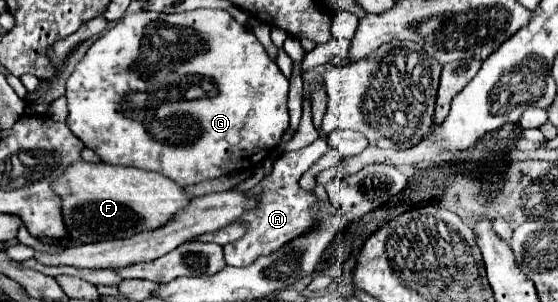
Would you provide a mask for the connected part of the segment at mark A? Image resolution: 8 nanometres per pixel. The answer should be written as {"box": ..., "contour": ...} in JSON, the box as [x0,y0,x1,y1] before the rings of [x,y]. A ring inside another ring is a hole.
{"box":[223,137,328,267],"contour":[[[318,137],[312,145],[300,149],[300,151],[290,151],[280,155],[280,159],[274,163],[274,169],[270,175],[266,175],[258,187],[254,187],[252,191],[258,197],[258,207],[254,211],[250,211],[250,215],[244,215],[240,221],[248,223],[248,231],[242,239],[228,243],[223,247],[224,258],[227,265],[234,267],[242,267],[252,263],[258,255],[270,255],[276,249],[280,249],[284,243],[292,241],[294,237],[306,233],[312,225],[312,207],[318,201],[318,197],[314,197],[312,193],[306,193],[298,187],[298,179],[302,177],[302,173],[306,169],[310,169],[324,153],[328,151],[328,139],[326,137]]]}

